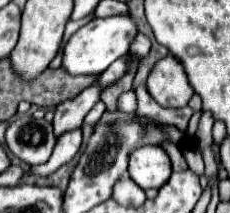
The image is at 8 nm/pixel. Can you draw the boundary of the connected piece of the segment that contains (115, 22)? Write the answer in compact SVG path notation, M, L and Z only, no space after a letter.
M107 17L107 19L91 19L85 27L81 27L63 47L61 67L77 77L77 75L99 75L103 73L115 59L129 53L129 45L137 33L135 21L131 17Z

